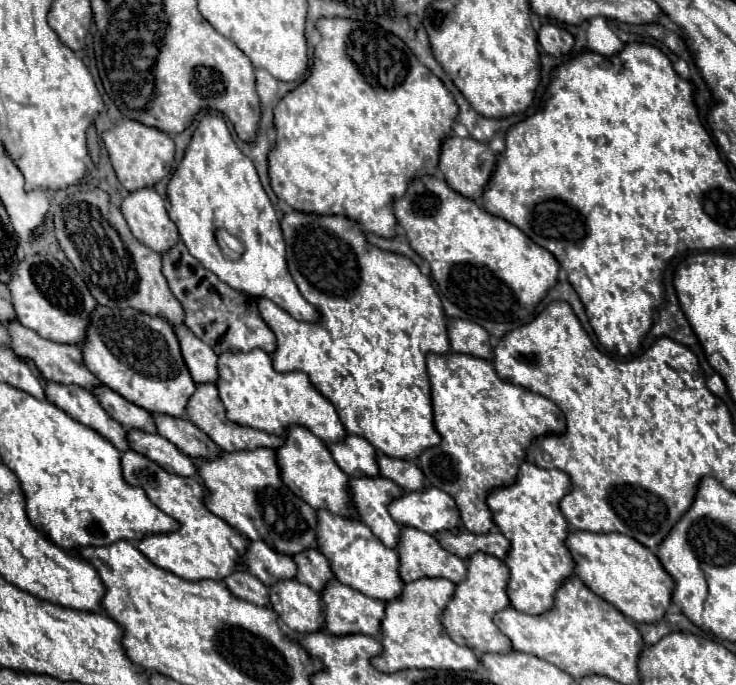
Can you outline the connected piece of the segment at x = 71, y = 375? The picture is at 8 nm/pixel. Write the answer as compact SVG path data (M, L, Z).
M9 319L9 321L3 321L3 325L7 327L9 331L9 339L11 339L11 349L15 351L17 357L21 359L31 359L35 363L35 369L39 371L39 375L43 379L49 379L49 381L57 381L57 383L75 383L83 389L89 389L89 387L95 387L95 385L101 385L101 381L83 365L83 357L81 357L81 349L77 345L69 345L69 343L55 343L51 339L45 339L41 335L37 335L35 331L23 327L17 319Z

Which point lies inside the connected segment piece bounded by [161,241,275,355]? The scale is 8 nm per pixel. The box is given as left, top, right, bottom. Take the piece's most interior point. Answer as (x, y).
(223, 318)

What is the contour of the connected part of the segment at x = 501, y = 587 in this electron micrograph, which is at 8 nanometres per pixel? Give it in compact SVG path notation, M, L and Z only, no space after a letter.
M483 551L467 557L467 577L455 585L453 599L447 603L441 615L441 625L447 635L457 643L475 649L477 653L507 653L511 649L509 639L495 627L493 615L499 609L509 607L505 585L509 579L507 565Z

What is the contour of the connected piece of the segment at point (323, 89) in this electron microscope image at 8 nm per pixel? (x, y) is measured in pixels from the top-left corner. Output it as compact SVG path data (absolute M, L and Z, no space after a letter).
M323 17L317 21L317 31L321 33L321 41L315 45L313 51L313 69L311 75L301 81L293 91L289 91L273 109L275 115L275 131L277 141L273 149L269 151L269 181L271 189L279 199L283 199L293 209L303 209L305 213L319 213L319 215L345 215L349 219L355 219L363 225L365 231L381 235L381 237L393 237L397 229L397 219L393 215L393 201L399 199L409 181L415 177L433 173L439 163L439 147L443 139L451 133L451 123L457 117L457 105L451 93L445 89L445 85L425 67L417 61L417 57L411 53L411 49L393 33L385 31L383 27L367 21L357 19L343 19L343 17Z

